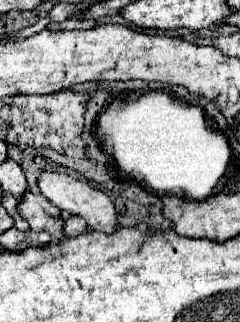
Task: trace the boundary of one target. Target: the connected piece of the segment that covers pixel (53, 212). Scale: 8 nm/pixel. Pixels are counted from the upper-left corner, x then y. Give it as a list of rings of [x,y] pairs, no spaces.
[[[28,190],[26,198],[22,198],[22,202],[18,202],[18,214],[28,220],[30,230],[34,230],[34,232],[46,230],[56,240],[64,238],[62,236],[64,222],[60,220],[60,210],[56,206],[52,206],[50,202],[46,202],[46,198],[42,198],[42,194]]]

